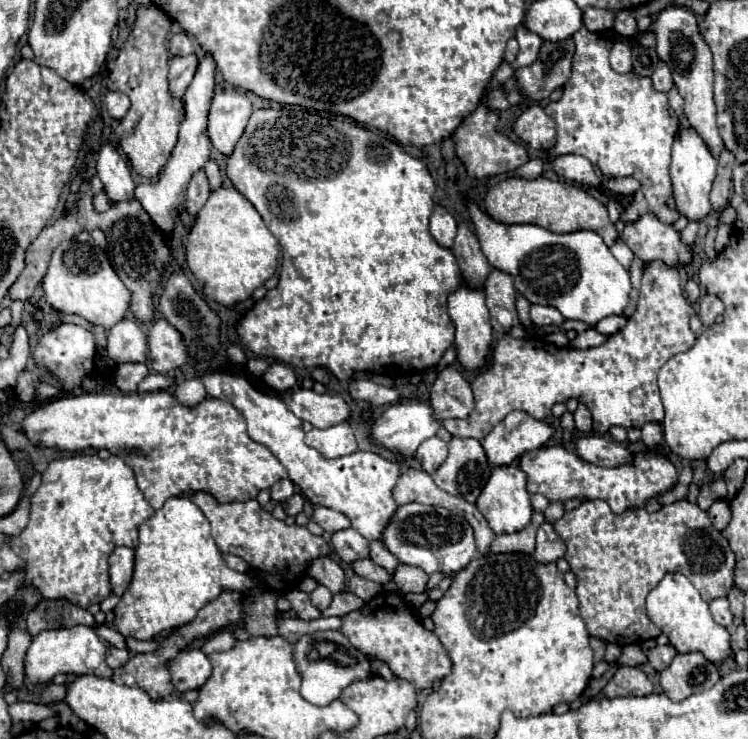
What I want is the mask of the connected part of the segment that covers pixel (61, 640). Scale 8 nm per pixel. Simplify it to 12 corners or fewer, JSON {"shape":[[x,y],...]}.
{"shape":[[92,627],[42,631],[26,651],[32,683],[110,677]]}

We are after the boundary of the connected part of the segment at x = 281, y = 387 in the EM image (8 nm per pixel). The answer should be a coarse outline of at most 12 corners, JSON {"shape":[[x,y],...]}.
{"shape":[[272,363],[264,381],[278,393],[296,385],[292,367]]}

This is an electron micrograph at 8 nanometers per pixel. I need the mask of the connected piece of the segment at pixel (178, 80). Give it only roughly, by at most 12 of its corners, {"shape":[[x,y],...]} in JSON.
{"shape":[[198,57],[170,59],[170,91],[184,97]]}

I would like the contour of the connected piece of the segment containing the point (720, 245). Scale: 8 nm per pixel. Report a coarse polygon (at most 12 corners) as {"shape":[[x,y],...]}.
{"shape":[[718,225],[716,235],[716,251],[720,253],[730,237],[732,227]]}

